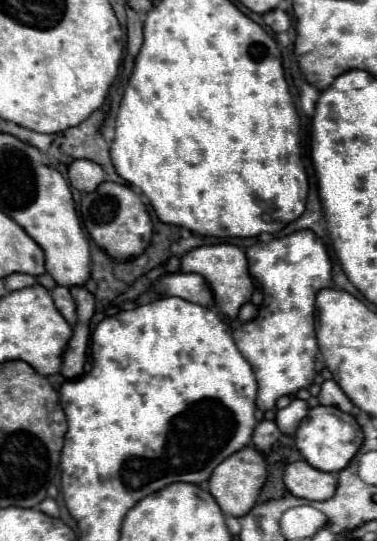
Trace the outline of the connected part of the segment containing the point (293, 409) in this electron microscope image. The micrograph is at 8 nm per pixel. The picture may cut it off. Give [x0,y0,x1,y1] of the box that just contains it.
[275,398,309,436]

